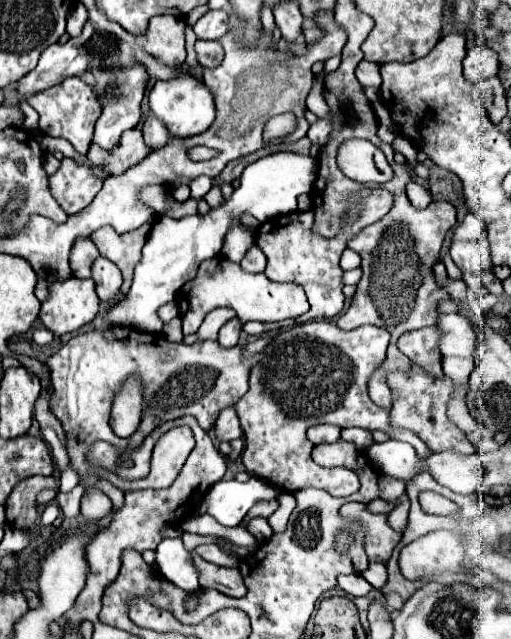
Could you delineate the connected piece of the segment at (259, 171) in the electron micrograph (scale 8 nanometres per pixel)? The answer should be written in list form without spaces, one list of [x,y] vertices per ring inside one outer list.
[[[273,153],[245,167],[239,187],[219,207],[209,209],[207,215],[189,215],[183,219],[159,217],[143,247],[143,259],[135,267],[135,279],[129,295],[111,307],[105,315],[107,325],[135,327],[147,333],[161,333],[163,321],[157,317],[157,309],[175,299],[177,291],[191,279],[195,279],[199,265],[205,259],[219,255],[229,229],[241,221],[241,215],[251,215],[265,223],[275,215],[287,215],[297,211],[297,197],[311,193],[317,179],[317,159],[301,153]]]

